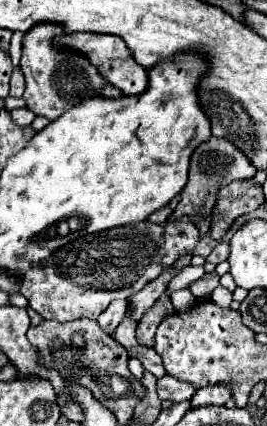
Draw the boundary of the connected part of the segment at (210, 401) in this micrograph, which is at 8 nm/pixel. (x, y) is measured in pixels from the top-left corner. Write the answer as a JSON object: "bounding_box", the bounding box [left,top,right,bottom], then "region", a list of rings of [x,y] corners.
{"bounding_box":[189,385,229,409],"region":[[[211,385],[209,389],[197,389],[197,393],[189,399],[191,409],[203,407],[203,405],[225,405],[229,401],[229,391],[221,389],[219,385]]]}

